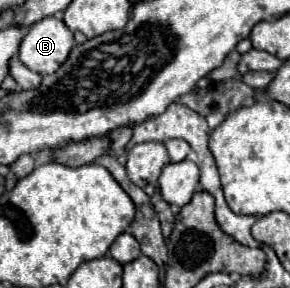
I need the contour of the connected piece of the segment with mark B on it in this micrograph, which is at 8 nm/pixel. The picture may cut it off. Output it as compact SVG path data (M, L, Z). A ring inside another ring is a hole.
M47 16L35 22L23 36L19 46L21 62L39 74L51 74L67 60L71 48L75 46L73 32L63 20Z

